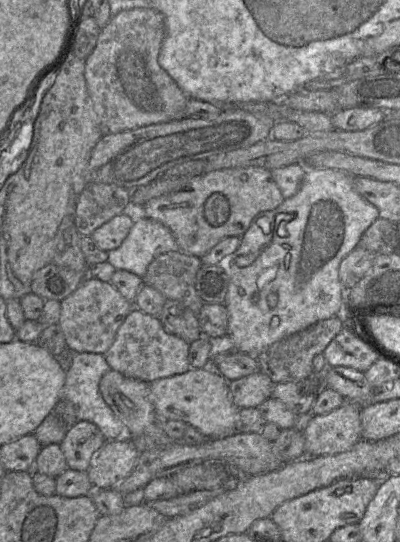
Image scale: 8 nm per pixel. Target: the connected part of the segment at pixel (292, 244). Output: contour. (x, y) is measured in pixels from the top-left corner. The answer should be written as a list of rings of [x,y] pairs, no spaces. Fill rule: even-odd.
[[[306,167],[305,176],[295,195],[285,198],[275,209],[259,213],[252,220],[248,230],[241,236],[239,247],[225,261],[226,273],[229,278],[224,302],[228,311],[227,341],[230,342],[234,350],[257,357],[273,343],[300,332],[318,321],[340,315],[343,310],[344,316],[348,315],[348,310],[345,309],[346,290],[343,289],[339,279],[339,266],[343,258],[358,246],[359,240],[366,229],[379,217],[378,208],[356,191],[354,177],[342,170]]]

